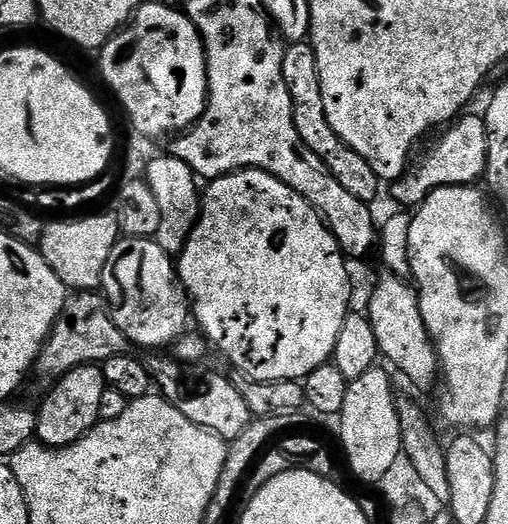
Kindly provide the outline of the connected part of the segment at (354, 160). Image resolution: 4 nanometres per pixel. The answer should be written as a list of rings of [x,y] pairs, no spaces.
[[[292,42],[287,47],[283,49],[282,78],[286,82],[290,94],[294,126],[298,130],[298,138],[302,138],[305,146],[314,150],[314,154],[318,154],[318,158],[322,158],[322,162],[330,170],[330,174],[334,174],[334,178],[338,178],[338,183],[348,193],[354,194],[354,198],[358,198],[363,204],[371,205],[372,199],[379,194],[380,188],[382,188],[382,182],[378,178],[378,174],[374,174],[370,162],[366,162],[366,158],[362,158],[362,154],[358,154],[353,148],[346,146],[346,142],[342,142],[342,138],[338,138],[338,134],[334,134],[334,126],[330,126],[330,118],[326,118],[326,106],[322,106],[318,58],[314,54],[311,43]]]

